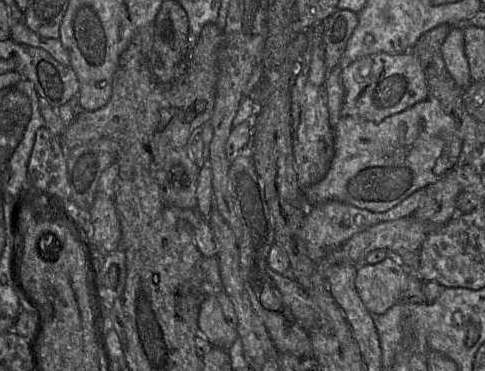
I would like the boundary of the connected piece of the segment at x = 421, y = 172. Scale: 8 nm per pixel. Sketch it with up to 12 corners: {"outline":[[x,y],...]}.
{"outline":[[433,97],[380,122],[343,115],[303,189],[387,211],[464,164]]}

